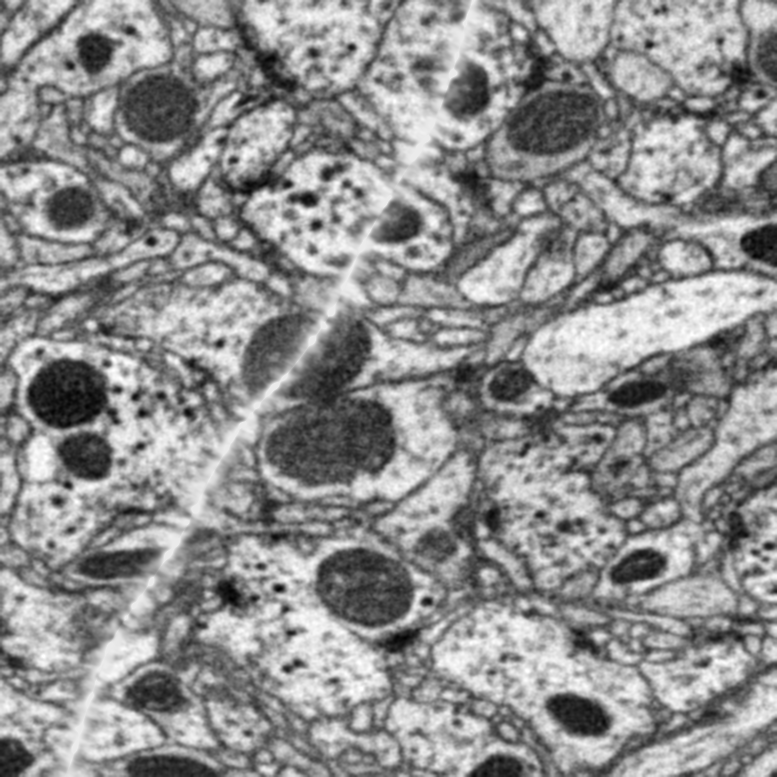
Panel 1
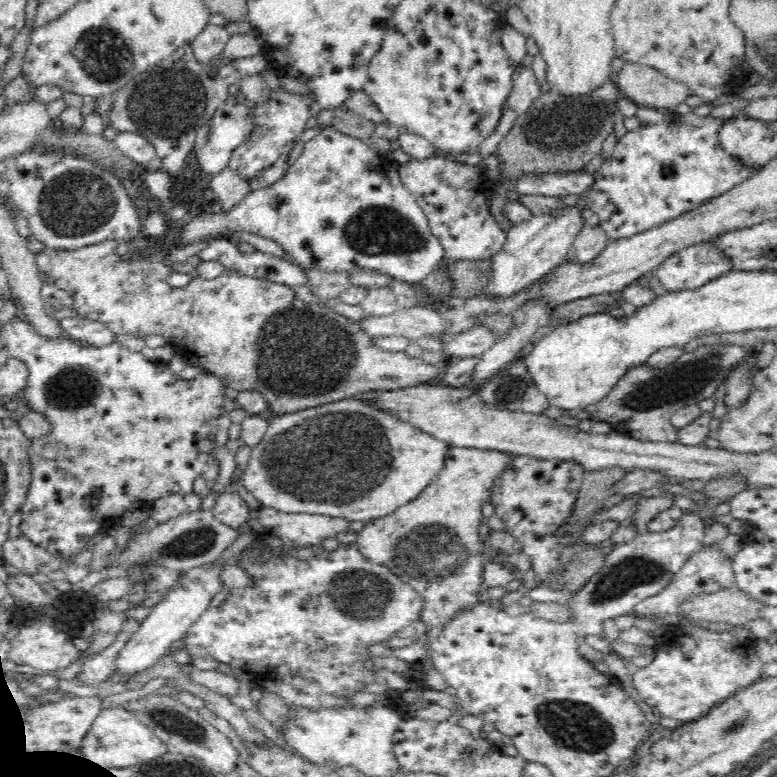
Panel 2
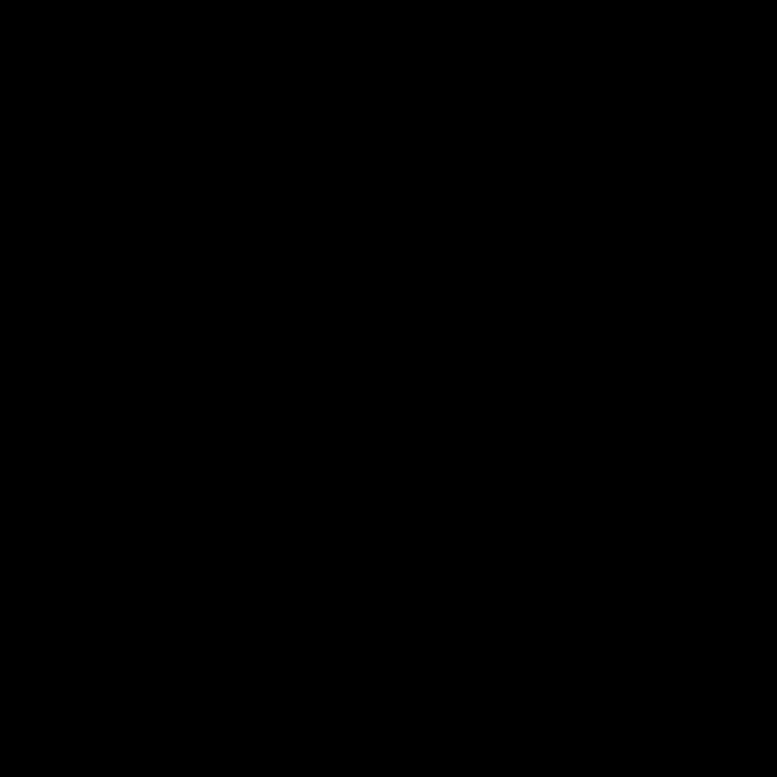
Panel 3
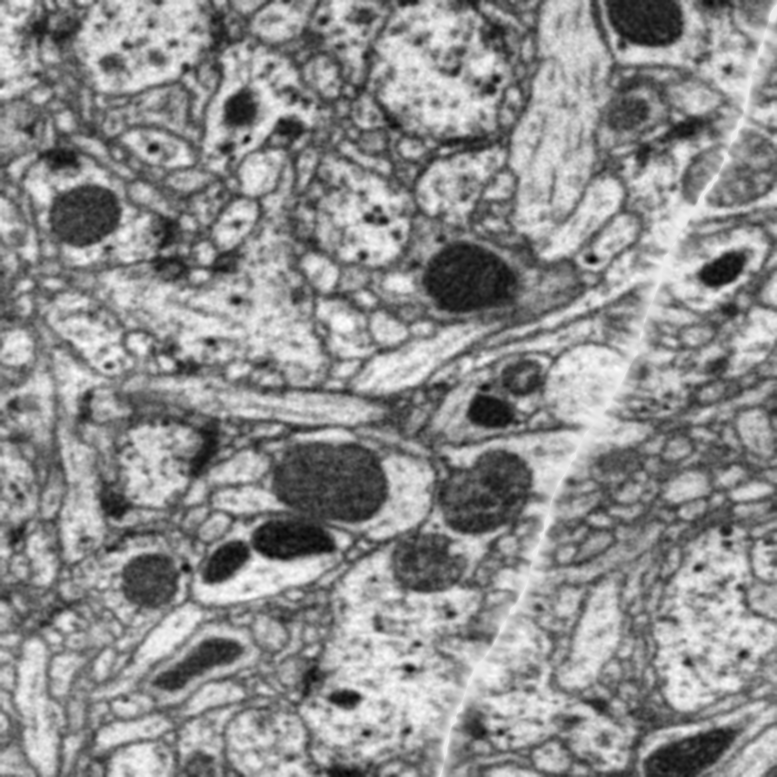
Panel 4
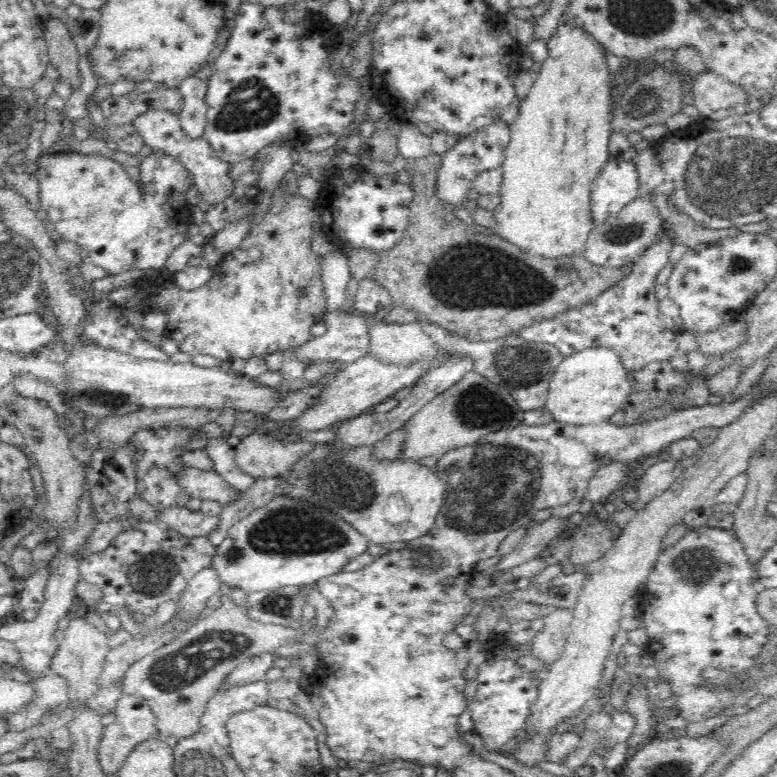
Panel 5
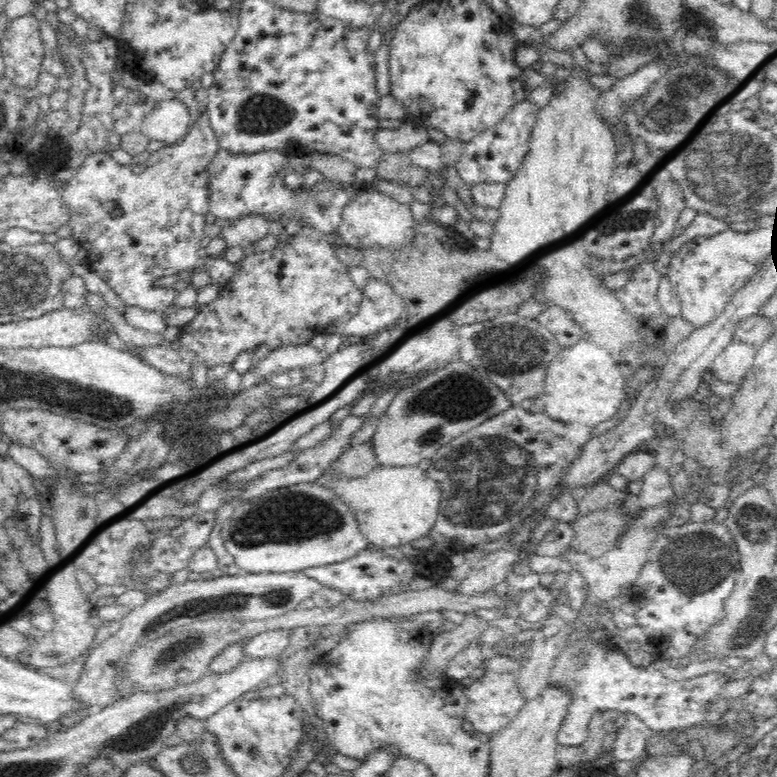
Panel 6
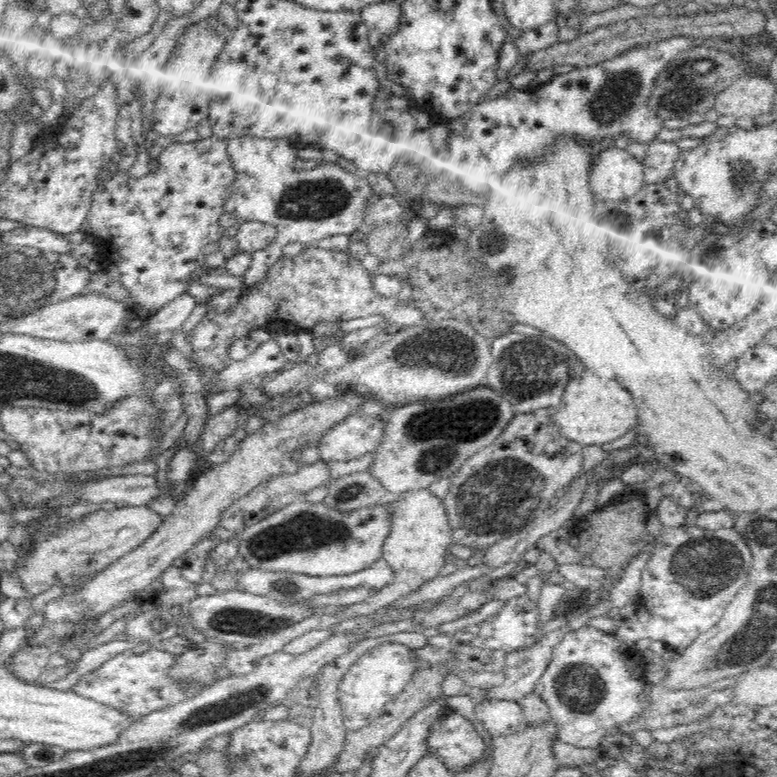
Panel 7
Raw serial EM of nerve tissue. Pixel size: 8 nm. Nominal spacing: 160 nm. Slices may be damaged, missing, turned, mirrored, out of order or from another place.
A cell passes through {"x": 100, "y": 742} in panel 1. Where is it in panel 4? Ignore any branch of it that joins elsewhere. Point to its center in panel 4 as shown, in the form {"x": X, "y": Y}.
{"x": 146, "y": 769}

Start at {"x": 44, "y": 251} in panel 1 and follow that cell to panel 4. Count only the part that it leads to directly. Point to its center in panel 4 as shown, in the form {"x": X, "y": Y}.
{"x": 247, "y": 313}

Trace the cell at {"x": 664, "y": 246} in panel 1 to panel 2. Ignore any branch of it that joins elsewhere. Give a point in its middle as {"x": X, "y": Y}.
{"x": 695, "y": 267}

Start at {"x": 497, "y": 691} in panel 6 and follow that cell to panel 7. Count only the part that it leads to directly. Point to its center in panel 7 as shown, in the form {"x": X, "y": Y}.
{"x": 499, "y": 718}

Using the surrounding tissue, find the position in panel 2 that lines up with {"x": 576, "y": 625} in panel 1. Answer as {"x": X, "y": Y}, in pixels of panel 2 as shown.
{"x": 573, "y": 631}

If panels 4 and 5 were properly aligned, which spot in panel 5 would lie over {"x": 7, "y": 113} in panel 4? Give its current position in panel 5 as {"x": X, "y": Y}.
{"x": 10, "y": 107}

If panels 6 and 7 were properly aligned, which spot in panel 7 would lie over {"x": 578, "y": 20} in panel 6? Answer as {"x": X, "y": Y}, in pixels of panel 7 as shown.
{"x": 567, "y": 10}

